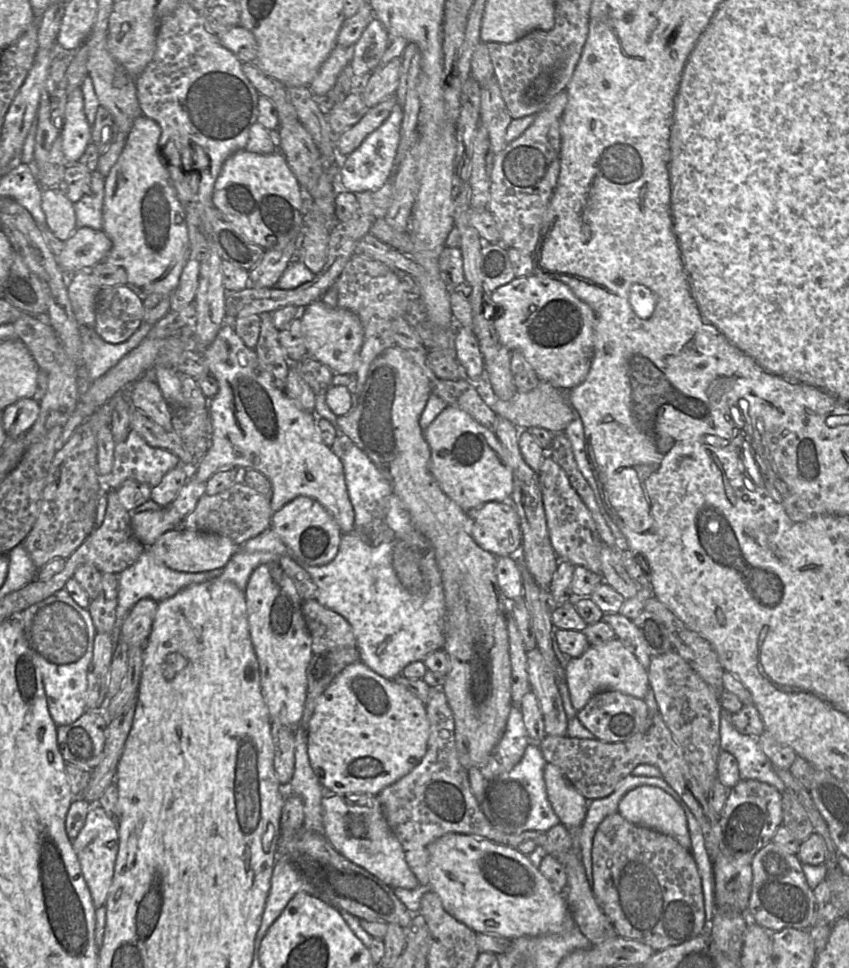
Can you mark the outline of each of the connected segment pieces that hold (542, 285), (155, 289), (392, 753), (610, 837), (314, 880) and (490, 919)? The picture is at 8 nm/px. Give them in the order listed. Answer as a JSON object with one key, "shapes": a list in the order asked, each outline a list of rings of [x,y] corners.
{"shapes":[[[[531,274],[525,277],[515,277],[511,282],[500,286],[490,294],[490,302],[486,305],[494,305],[494,328],[497,332],[500,343],[510,351],[519,350],[525,359],[535,370],[540,381],[547,381],[560,390],[569,391],[581,384],[587,377],[594,355],[594,330],[595,330],[595,313],[592,308],[583,300],[578,298],[569,286],[565,283],[548,277]]],[[[144,115],[139,116],[128,133],[117,162],[105,178],[102,230],[111,240],[112,247],[104,260],[122,267],[126,271],[128,283],[139,288],[143,296],[172,294],[178,286],[189,248],[186,212],[171,181],[166,157],[160,148],[160,137],[160,126]]],[[[360,660],[337,674],[317,700],[307,727],[307,753],[319,782],[330,794],[378,795],[420,763],[429,731],[425,704]]],[[[619,812],[598,826],[592,843],[592,892],[617,936],[637,940],[655,952],[682,944],[705,932],[705,906],[701,877],[691,852],[672,836],[631,823]]],[[[306,830],[281,831],[276,849],[277,857],[287,857],[302,879],[309,883],[318,897],[353,916],[373,922],[395,923],[406,928],[413,914],[393,892],[393,888],[369,873],[364,868],[352,863],[326,839],[324,834]]],[[[448,833],[428,846],[428,875],[429,887],[440,898],[443,908],[456,920],[465,924],[475,933],[498,935],[500,937],[512,940],[519,937],[537,937],[547,934],[561,933],[569,930],[575,925],[570,909],[567,905],[565,892],[558,891],[551,883],[541,874],[539,869],[535,867],[529,860],[527,855],[522,854],[516,847],[495,843],[486,838],[478,838],[469,834]]]]}

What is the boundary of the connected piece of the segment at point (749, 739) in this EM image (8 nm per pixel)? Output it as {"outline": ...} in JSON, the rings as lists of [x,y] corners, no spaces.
{"outline":[[[726,711],[720,717],[721,749],[731,753],[737,761],[741,780],[757,780],[775,787],[780,793],[787,787],[778,777],[757,737],[741,734],[731,723]]]}

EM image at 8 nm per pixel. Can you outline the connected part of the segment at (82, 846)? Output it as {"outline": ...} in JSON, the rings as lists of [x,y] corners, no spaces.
{"outline":[[[97,803],[92,804],[84,825],[77,837],[72,840],[74,851],[80,862],[85,882],[90,890],[94,906],[105,906],[114,876],[114,866],[119,847],[118,827]]]}

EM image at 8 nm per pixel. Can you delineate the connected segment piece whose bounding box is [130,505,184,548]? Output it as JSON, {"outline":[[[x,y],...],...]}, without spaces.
{"outline":[[[170,506],[162,507],[160,510],[146,510],[131,515],[131,527],[136,538],[146,547],[151,546],[163,533],[180,527],[183,519],[180,514]]]}

